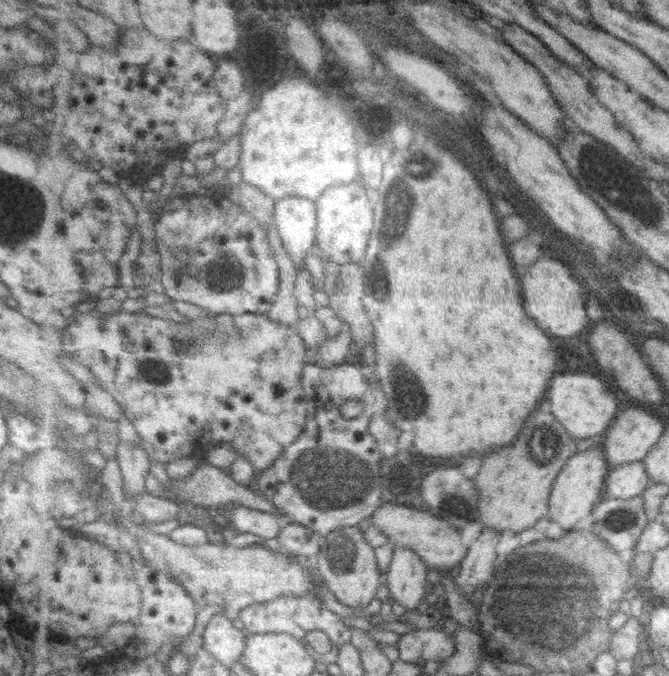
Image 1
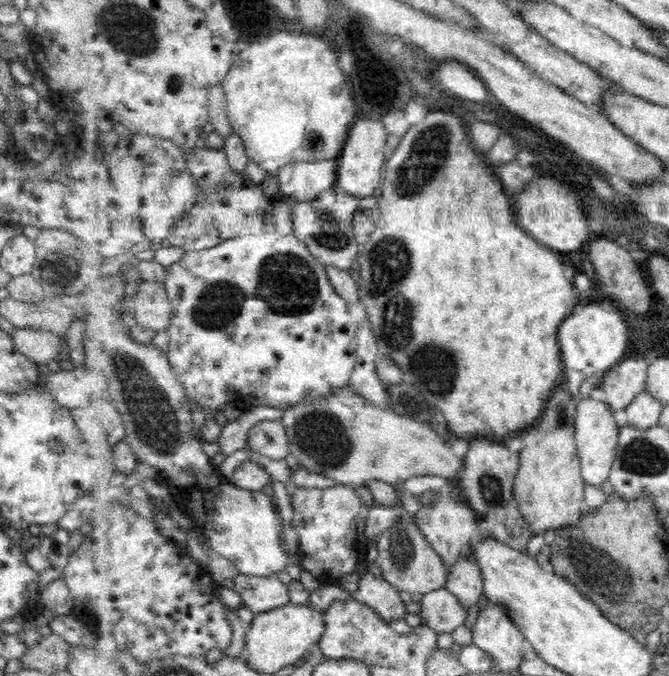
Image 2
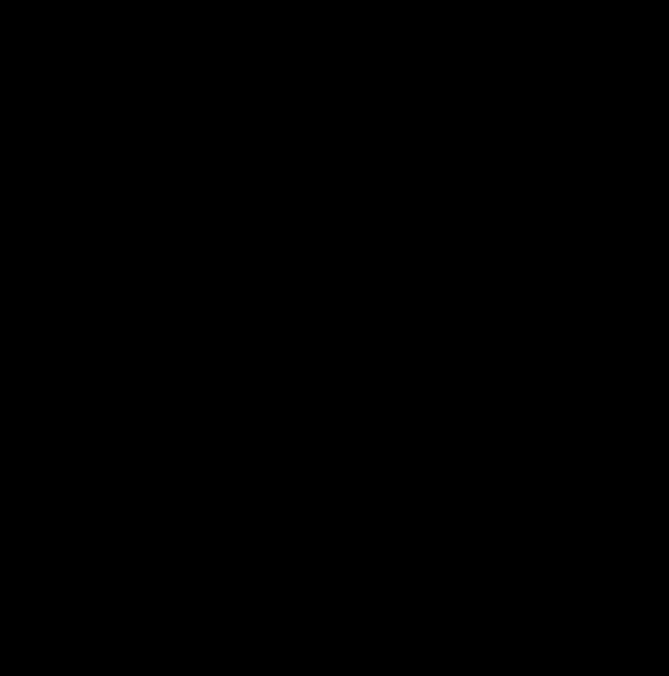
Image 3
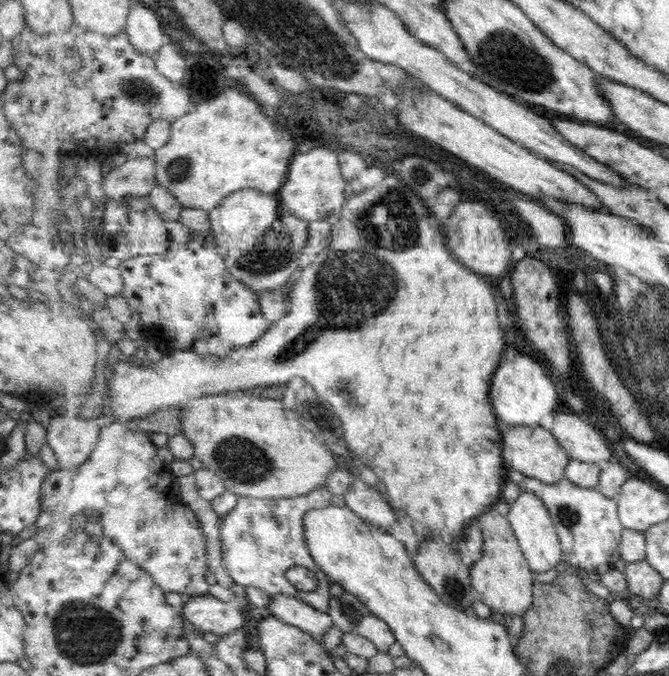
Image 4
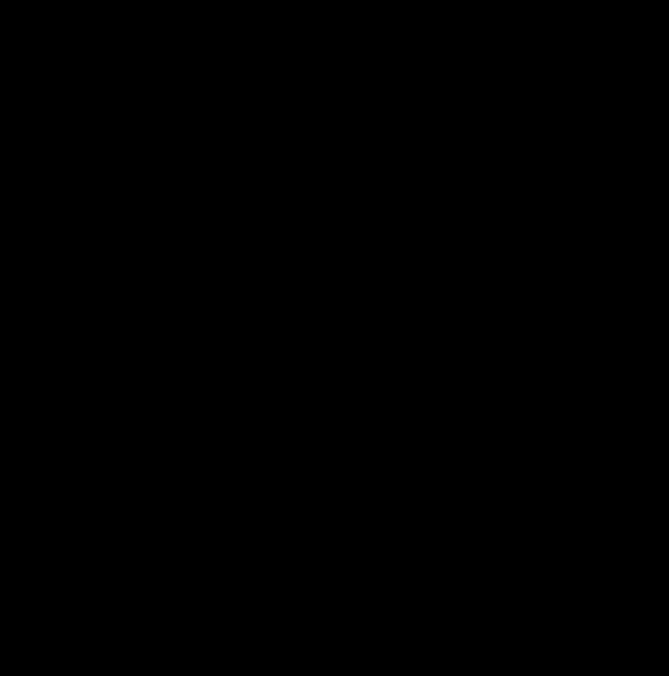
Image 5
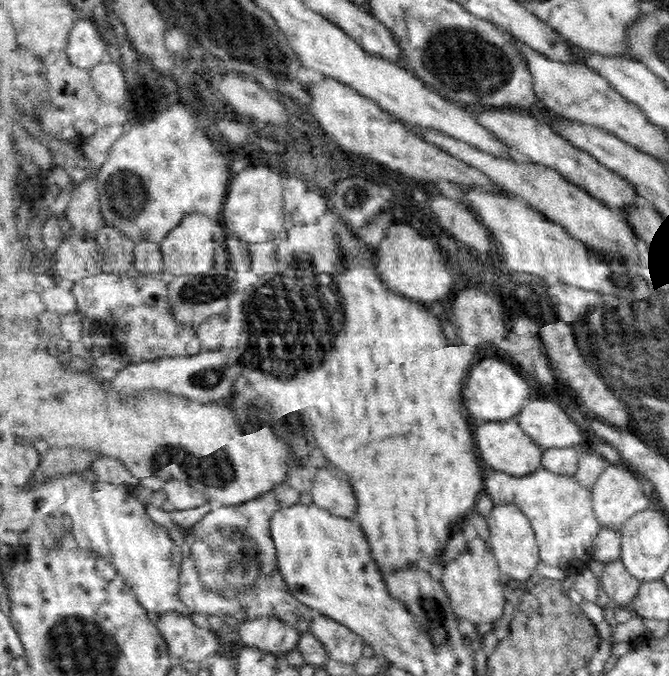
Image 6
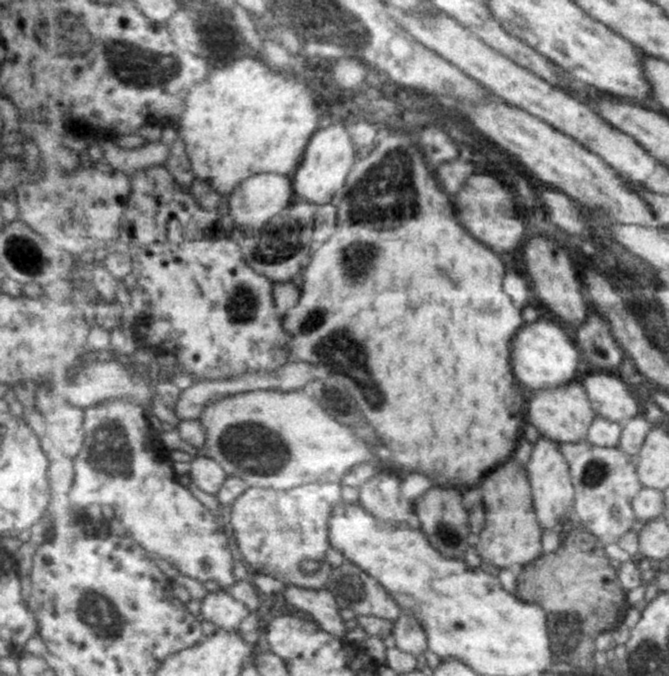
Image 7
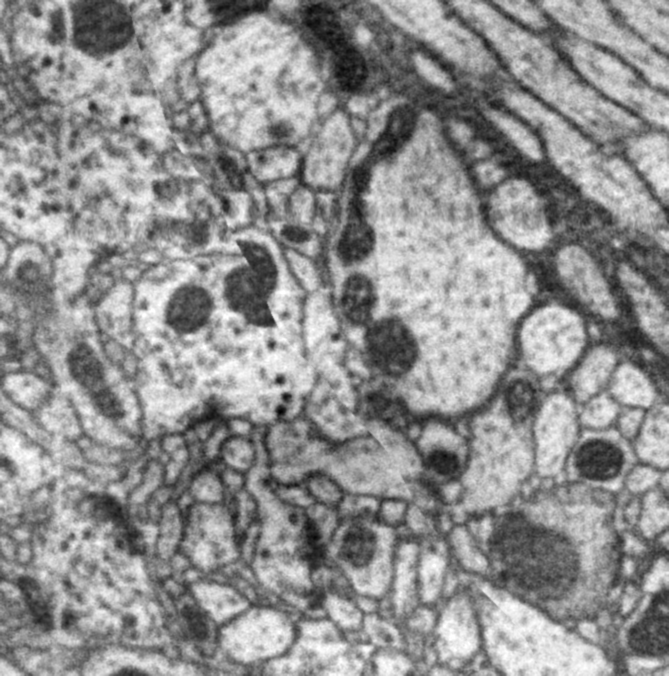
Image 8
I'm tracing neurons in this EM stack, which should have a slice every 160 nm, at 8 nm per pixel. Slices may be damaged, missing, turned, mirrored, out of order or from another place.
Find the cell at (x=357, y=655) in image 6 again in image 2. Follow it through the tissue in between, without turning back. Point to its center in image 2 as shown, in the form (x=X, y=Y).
(x=409, y=562)

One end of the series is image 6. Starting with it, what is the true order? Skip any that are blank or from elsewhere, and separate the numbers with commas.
6, 4, 7, 2, 8, 1

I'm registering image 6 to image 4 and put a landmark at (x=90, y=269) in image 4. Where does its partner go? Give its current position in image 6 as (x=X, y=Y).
(x=49, y=289)

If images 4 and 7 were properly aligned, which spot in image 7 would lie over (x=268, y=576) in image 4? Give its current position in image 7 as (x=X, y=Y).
(x=271, y=568)

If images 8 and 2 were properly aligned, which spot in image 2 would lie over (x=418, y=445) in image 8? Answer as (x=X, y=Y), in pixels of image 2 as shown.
(x=471, y=449)

